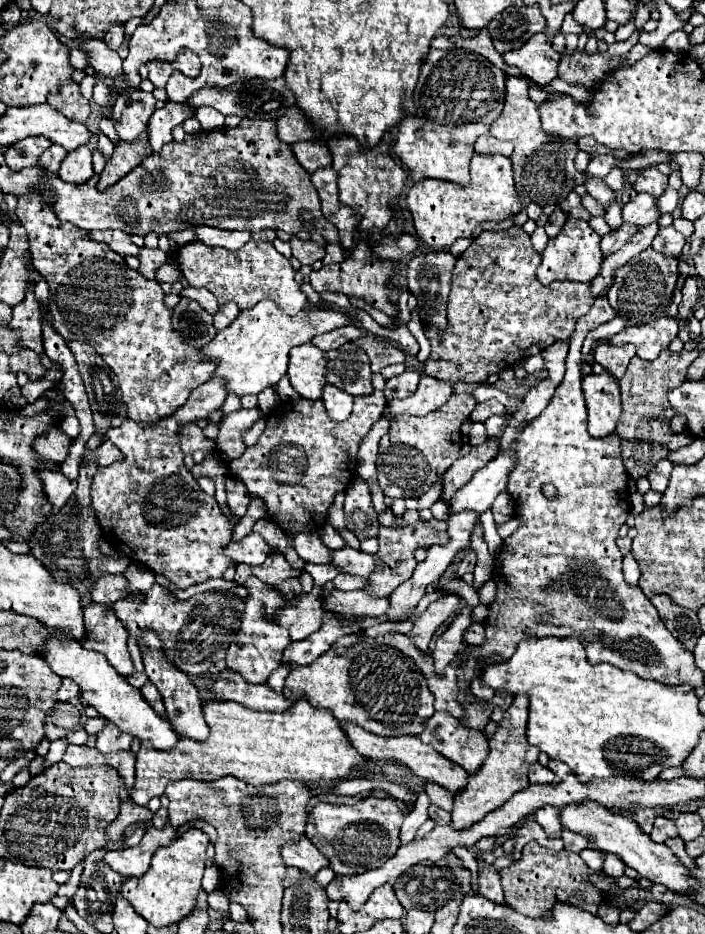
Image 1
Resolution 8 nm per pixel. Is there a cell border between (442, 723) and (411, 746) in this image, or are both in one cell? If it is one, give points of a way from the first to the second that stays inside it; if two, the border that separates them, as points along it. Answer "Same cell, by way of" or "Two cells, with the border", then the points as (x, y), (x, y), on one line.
Two cells, with the border (419, 736), (423, 743), (433, 746), (437, 753), (444, 755), (449, 761), (453, 761), (458, 766), (463, 767), (468, 774)

